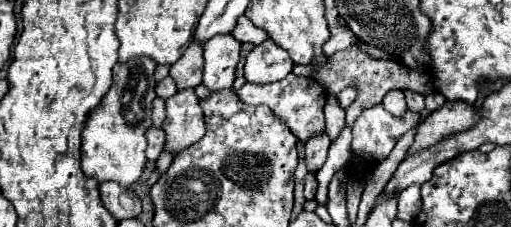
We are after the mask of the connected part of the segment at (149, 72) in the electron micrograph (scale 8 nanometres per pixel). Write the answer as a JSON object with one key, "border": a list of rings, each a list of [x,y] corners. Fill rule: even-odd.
{"border":[[[133,57],[125,63],[115,63],[113,67],[113,85],[107,91],[107,95],[101,99],[101,103],[91,109],[87,115],[85,127],[81,131],[81,167],[87,177],[95,177],[97,181],[117,181],[121,187],[131,187],[135,181],[139,181],[143,167],[145,167],[145,131],[151,127],[151,101],[155,95],[155,71],[157,63],[149,57]]]}

